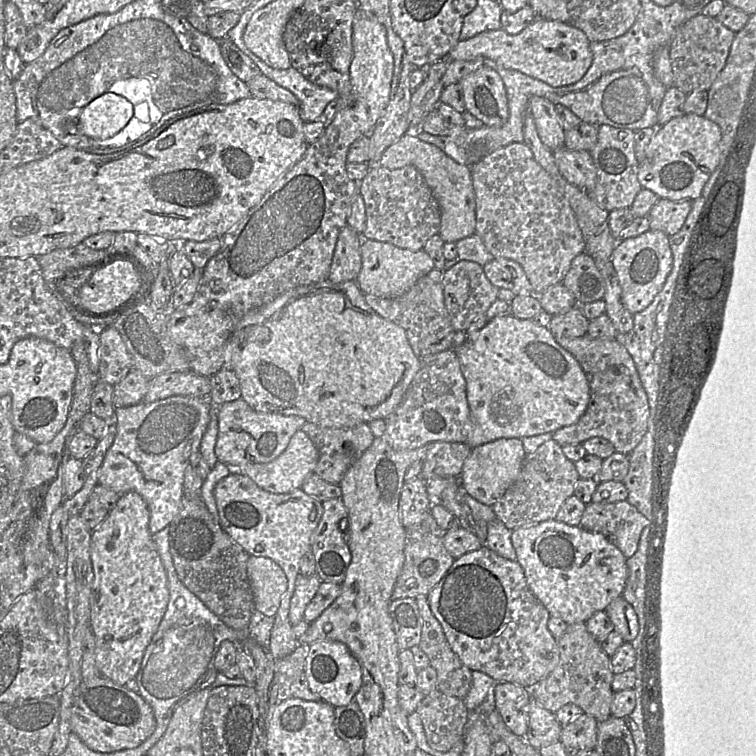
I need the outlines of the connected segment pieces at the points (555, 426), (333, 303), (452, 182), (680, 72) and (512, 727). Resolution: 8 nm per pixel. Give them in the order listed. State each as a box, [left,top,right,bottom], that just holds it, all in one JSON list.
[[455,314,590,448],[229,279,420,428],[377,134,476,243],[669,14,735,95],[493,682,532,736]]

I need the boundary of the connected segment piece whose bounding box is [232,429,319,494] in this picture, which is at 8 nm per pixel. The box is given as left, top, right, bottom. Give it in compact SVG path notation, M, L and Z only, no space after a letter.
M302 429L298 430L291 438L287 448L276 459L269 463L247 464L243 467L234 469L232 472L247 475L260 488L274 493L290 493L301 488L307 477L313 474L318 462L318 450Z

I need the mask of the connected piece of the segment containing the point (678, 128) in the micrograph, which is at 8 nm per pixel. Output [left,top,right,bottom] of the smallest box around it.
[638,113,721,201]

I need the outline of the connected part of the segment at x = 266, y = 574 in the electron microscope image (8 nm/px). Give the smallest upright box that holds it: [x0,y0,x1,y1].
[247,556,288,616]

